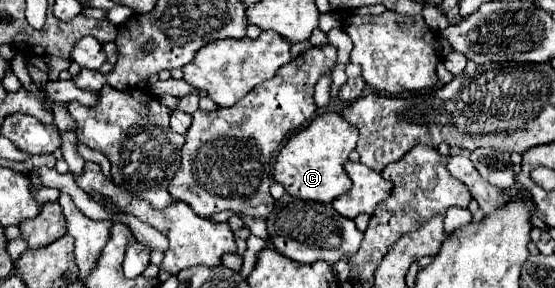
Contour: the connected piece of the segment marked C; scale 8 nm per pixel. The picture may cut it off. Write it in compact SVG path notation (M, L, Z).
M325 112L317 116L305 130L291 136L279 152L273 166L275 182L283 184L291 196L297 196L301 200L315 200L321 204L333 202L337 196L345 194L351 188L343 164L349 160L349 152L355 150L357 138L357 128L345 122L341 114Z

